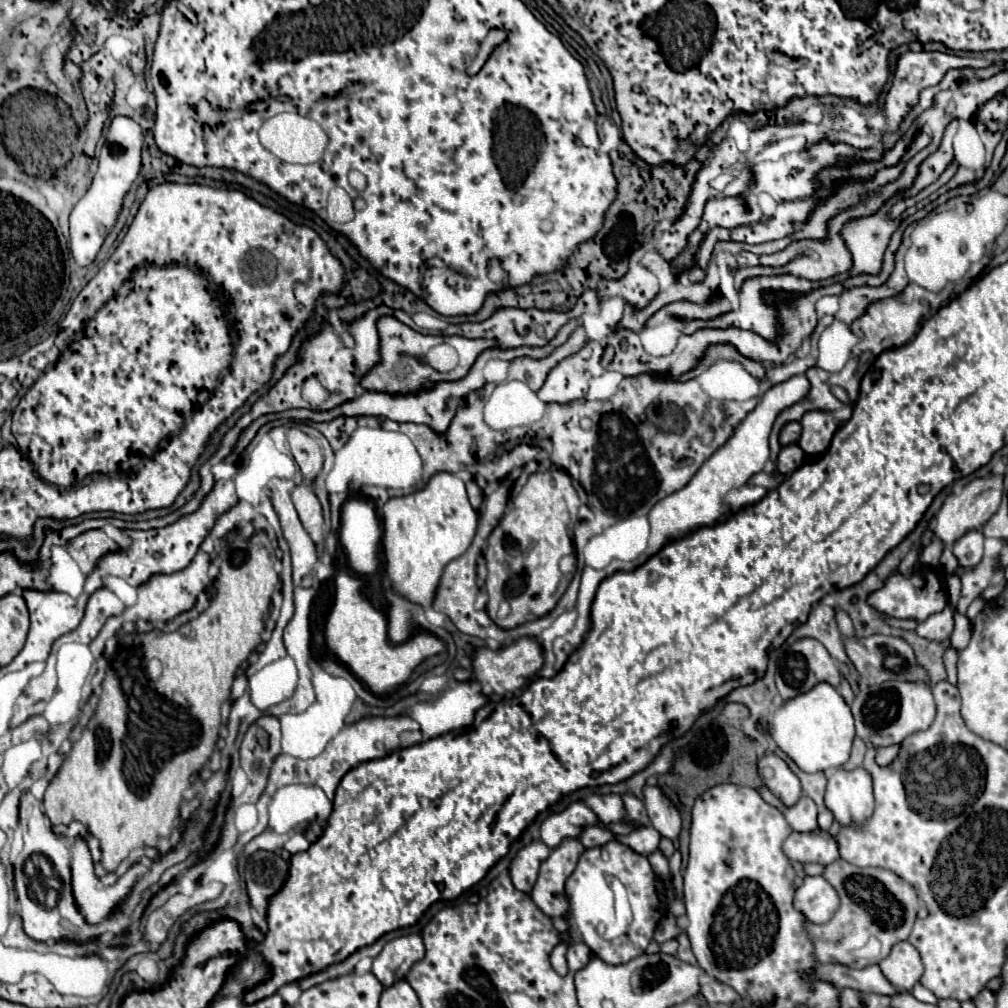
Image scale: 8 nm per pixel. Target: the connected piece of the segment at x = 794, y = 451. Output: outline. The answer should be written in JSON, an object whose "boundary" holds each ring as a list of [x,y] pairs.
{"boundary":[[[792,443],[788,447],[782,447],[782,451],[778,455],[776,471],[782,473],[782,475],[790,475],[792,471],[796,471],[804,463],[804,457],[806,457],[806,453],[800,451],[800,445],[798,443]]]}

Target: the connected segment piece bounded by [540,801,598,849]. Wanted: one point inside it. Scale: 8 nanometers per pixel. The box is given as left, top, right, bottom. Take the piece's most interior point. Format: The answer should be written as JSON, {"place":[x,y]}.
{"place":[569,823]}

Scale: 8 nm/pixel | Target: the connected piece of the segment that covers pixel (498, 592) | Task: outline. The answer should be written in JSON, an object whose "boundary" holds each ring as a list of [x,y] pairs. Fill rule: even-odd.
{"boundary":[[[548,469],[548,471],[544,471],[544,473],[532,473],[532,475],[528,477],[526,485],[520,489],[520,493],[512,499],[512,507],[502,515],[502,519],[498,521],[498,525],[496,525],[494,531],[490,533],[490,537],[488,537],[488,549],[486,549],[486,555],[484,555],[484,557],[486,557],[486,565],[488,565],[488,577],[486,577],[488,605],[486,605],[486,609],[488,609],[488,615],[490,615],[500,627],[512,629],[512,627],[516,627],[516,625],[520,625],[520,623],[524,623],[524,621],[530,621],[530,619],[536,619],[536,617],[542,617],[542,615],[550,613],[550,611],[556,607],[558,599],[564,595],[564,591],[566,591],[566,587],[568,587],[572,575],[564,575],[564,573],[560,571],[558,563],[560,563],[562,557],[574,553],[574,523],[576,523],[576,517],[578,517],[578,507],[580,507],[578,493],[576,493],[576,489],[574,489],[574,485],[572,485],[570,475],[568,475],[566,471],[562,471],[562,469]],[[504,601],[510,605],[510,613],[508,613],[506,617],[502,617],[502,615],[498,613],[498,611],[500,611],[500,605],[502,605]]]}

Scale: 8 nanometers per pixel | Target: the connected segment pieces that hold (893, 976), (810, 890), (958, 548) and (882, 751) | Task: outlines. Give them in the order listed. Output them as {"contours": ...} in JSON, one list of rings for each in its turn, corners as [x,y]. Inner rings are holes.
{"contours":[[[[908,941],[896,943],[896,947],[892,947],[890,955],[886,959],[882,959],[878,965],[880,965],[882,973],[886,975],[886,979],[896,989],[904,989],[904,991],[910,991],[924,973],[920,953]]],[[[804,877],[794,893],[794,907],[812,923],[826,923],[838,909],[838,895],[824,877]]],[[[968,531],[968,535],[962,535],[954,543],[954,555],[958,557],[958,563],[966,569],[972,569],[980,563],[984,555],[984,535],[982,531]]],[[[898,745],[880,747],[878,753],[876,753],[876,763],[878,763],[878,765],[890,765],[896,755],[898,755]]]]}

